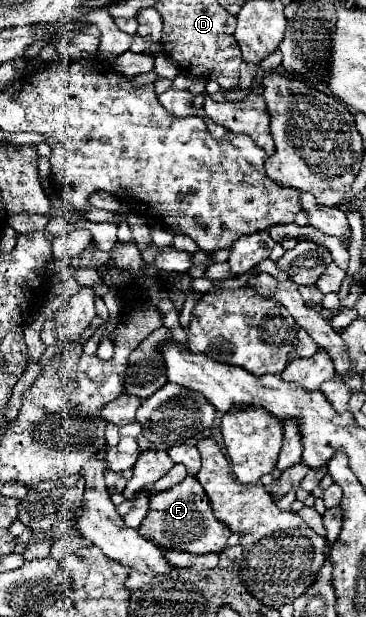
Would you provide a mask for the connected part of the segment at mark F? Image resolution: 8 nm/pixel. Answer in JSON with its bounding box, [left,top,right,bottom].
[139,477,231,555]

